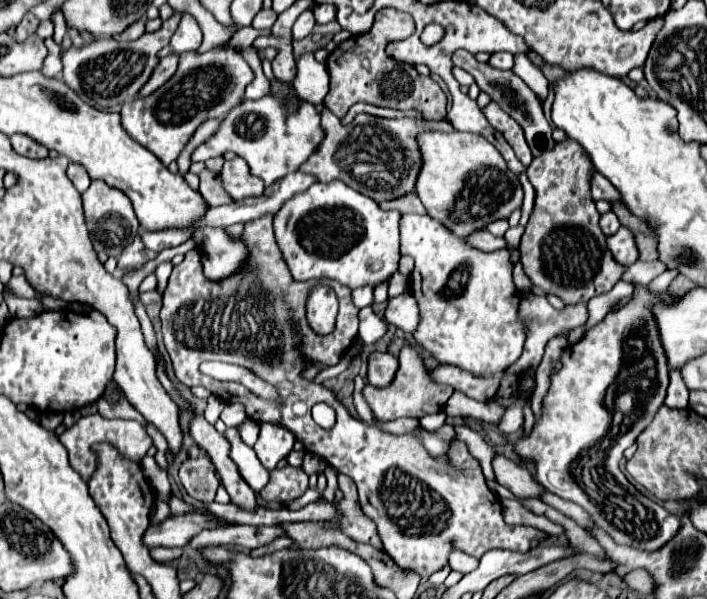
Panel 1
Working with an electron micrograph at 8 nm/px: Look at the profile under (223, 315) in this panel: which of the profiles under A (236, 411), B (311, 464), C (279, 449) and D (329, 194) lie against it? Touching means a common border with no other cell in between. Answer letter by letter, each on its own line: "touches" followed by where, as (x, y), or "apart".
A: touches (240, 403)
B: touches (319, 455)
C: touches (291, 432)
D: touches (282, 256)

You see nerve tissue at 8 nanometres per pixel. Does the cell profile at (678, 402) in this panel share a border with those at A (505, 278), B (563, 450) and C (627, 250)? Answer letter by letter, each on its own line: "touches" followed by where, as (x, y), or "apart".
A: apart
B: touches (666, 388)
C: apart

